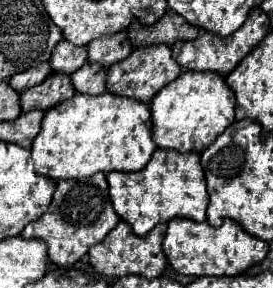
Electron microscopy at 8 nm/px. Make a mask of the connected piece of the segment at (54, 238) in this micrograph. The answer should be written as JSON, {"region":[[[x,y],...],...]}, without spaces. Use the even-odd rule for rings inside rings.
{"region":[[[98,172],[82,182],[80,180],[56,182],[56,192],[48,212],[42,218],[30,222],[22,230],[22,238],[42,238],[48,246],[50,260],[60,268],[72,268],[88,252],[88,248],[104,240],[104,236],[118,222],[120,216],[112,208],[106,174]]]}

